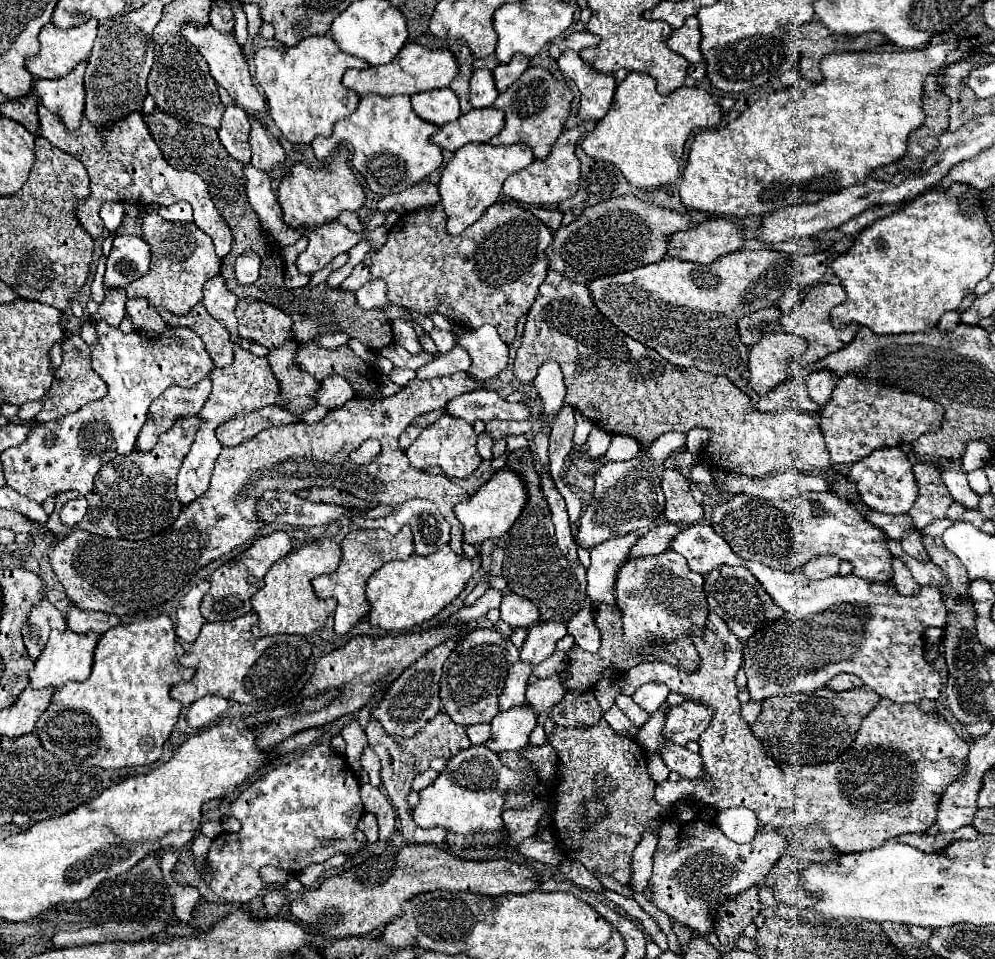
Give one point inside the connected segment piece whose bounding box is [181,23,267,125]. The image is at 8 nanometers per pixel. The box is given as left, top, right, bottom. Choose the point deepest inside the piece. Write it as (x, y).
(225, 57)

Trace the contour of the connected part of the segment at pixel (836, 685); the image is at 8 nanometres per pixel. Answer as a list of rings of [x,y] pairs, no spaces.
[[[839,673],[839,675],[835,675],[827,685],[829,685],[833,691],[849,691],[849,689],[853,689],[853,687],[863,685],[863,681],[859,681],[855,675]]]

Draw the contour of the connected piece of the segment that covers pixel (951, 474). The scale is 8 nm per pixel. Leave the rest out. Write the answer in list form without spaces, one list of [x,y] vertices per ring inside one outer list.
[[[943,469],[941,479],[945,487],[949,489],[951,497],[959,503],[965,505],[965,509],[977,509],[979,507],[979,495],[971,491],[967,483],[967,475],[963,471],[953,471],[953,469]]]

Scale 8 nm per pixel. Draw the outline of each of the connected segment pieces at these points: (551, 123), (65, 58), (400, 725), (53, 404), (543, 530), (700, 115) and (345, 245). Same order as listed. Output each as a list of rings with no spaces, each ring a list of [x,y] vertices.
[[[515,55],[509,63],[501,63],[493,69],[495,83],[499,89],[499,97],[493,107],[503,109],[507,117],[505,117],[505,127],[501,129],[501,133],[497,133],[489,143],[491,145],[525,143],[533,149],[535,159],[545,159],[567,123],[571,101],[573,101],[573,89],[567,85],[567,81],[555,79],[547,69],[529,67],[529,65],[531,61],[525,55]]]
[[[89,19],[87,23],[79,27],[69,27],[69,29],[59,29],[53,23],[47,23],[43,31],[39,31],[39,53],[31,59],[27,59],[25,67],[35,79],[59,79],[67,75],[77,63],[85,61],[91,55],[93,41],[97,35],[97,21]]]
[[[451,639],[451,641],[431,649],[415,665],[405,669],[401,673],[401,677],[391,683],[391,687],[387,689],[383,699],[379,703],[375,703],[375,707],[371,709],[371,717],[377,719],[389,735],[397,735],[397,737],[417,735],[425,727],[427,719],[433,719],[441,711],[441,705],[439,705],[441,667],[443,667],[443,661],[449,657],[449,653],[455,649],[457,643],[459,643],[457,639]]]
[[[73,335],[71,339],[67,339],[63,343],[63,363],[53,373],[53,383],[47,389],[47,395],[43,395],[43,399],[41,399],[43,407],[35,415],[35,419],[39,423],[47,423],[47,421],[65,417],[69,413],[75,413],[79,407],[101,399],[105,393],[107,393],[105,381],[91,367],[91,349],[89,349],[89,345],[79,335]]]
[[[513,451],[507,453],[507,467],[517,471],[523,481],[527,483],[529,501],[523,509],[523,515],[517,519],[517,523],[507,533],[507,545],[505,545],[505,561],[503,561],[503,577],[507,579],[513,593],[531,599],[537,603],[541,611],[541,621],[569,621],[583,605],[585,601],[585,567],[581,563],[571,563],[563,553],[559,551],[555,543],[555,529],[551,523],[551,513],[547,507],[547,501],[539,489],[539,475],[533,469],[533,457],[531,451]]]
[[[637,71],[619,83],[609,113],[581,145],[589,157],[615,163],[635,187],[659,187],[679,177],[683,145],[689,133],[693,129],[717,127],[721,121],[723,111],[705,89],[679,87],[669,95],[661,95],[655,89],[655,79]]]
[[[331,221],[323,227],[315,227],[309,233],[309,245],[297,259],[299,273],[313,275],[323,269],[335,255],[347,253],[353,246],[363,240],[362,232],[355,233],[339,221]]]

